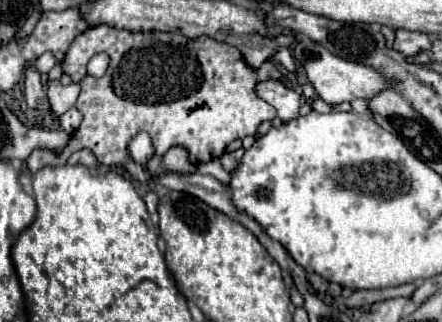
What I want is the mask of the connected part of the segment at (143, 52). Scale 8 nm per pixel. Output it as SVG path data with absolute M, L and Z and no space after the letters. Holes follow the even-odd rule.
M94 26L76 36L70 50L66 52L66 58L62 60L62 72L68 74L74 82L82 80L82 92L78 96L76 108L84 114L84 120L60 156L50 150L34 150L26 160L30 172L36 172L42 166L64 164L72 152L88 148L94 152L98 162L106 166L124 166L134 180L146 182L158 170L162 156L172 146L188 148L190 162L194 164L208 162L212 158L220 158L230 142L242 140L244 136L254 136L264 120L274 120L274 108L256 94L258 82L282 80L288 88L292 88L292 84L280 74L274 60L266 60L258 70L250 68L236 46L218 42L210 36L190 40L182 32L128 32L110 26ZM98 52L106 52L110 56L110 68L102 78L88 78L86 64ZM140 130L146 130L152 136L156 148L156 156L150 160L148 168L136 164L128 154L128 142Z

